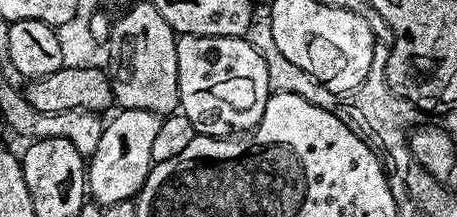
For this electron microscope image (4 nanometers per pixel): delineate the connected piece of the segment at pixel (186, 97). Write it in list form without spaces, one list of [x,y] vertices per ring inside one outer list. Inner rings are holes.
[[[179,35],[177,42],[178,102],[195,133],[226,138],[233,128],[253,130],[272,94],[265,58],[241,36]]]

